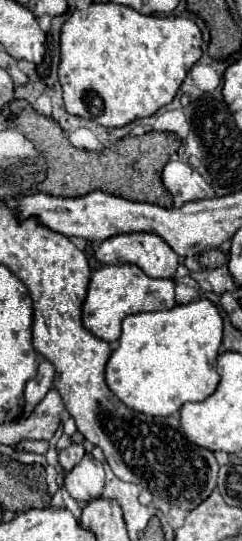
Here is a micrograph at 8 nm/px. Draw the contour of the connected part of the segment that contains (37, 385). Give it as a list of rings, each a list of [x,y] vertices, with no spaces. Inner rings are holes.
[[[41,361],[37,375],[25,385],[25,417],[29,417],[35,405],[53,387],[53,377],[55,377],[55,367],[49,361]]]

